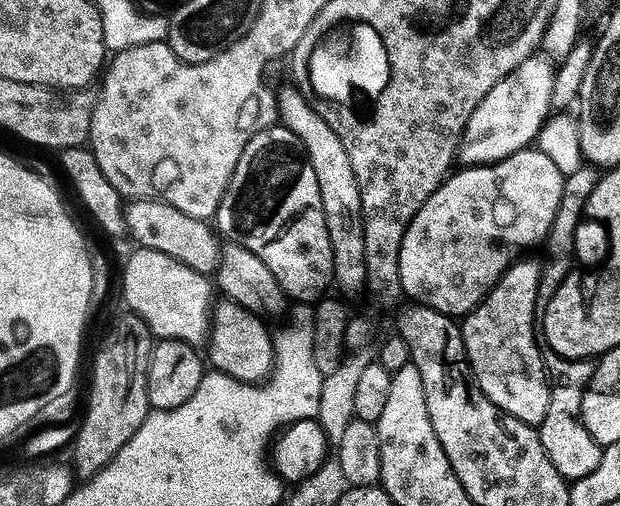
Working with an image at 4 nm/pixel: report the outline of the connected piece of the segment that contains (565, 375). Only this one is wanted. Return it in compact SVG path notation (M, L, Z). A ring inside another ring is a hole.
M551 350L545 352L544 362L548 372L550 400L548 401L548 417L544 417L541 427L537 430L540 441L556 470L567 482L575 483L598 469L604 450L592 439L592 433L584 429L582 420L584 393L598 365L593 359L565 359Z

